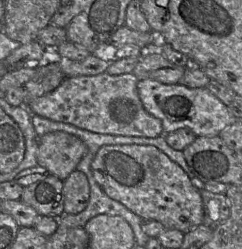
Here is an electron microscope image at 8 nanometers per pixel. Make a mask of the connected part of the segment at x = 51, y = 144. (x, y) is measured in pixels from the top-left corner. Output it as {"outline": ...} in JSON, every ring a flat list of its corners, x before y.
{"outline":[[50,132,38,139,38,164,61,181,76,170,86,152,85,143,66,132]]}

